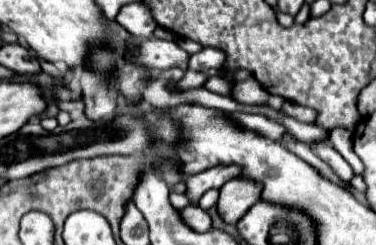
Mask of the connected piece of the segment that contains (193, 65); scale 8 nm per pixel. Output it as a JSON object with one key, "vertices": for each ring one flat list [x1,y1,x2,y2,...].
{"vertices":[[203,48,201,52,189,56,189,70,197,72,207,72,211,68,219,68,225,60,225,54,215,48]]}

